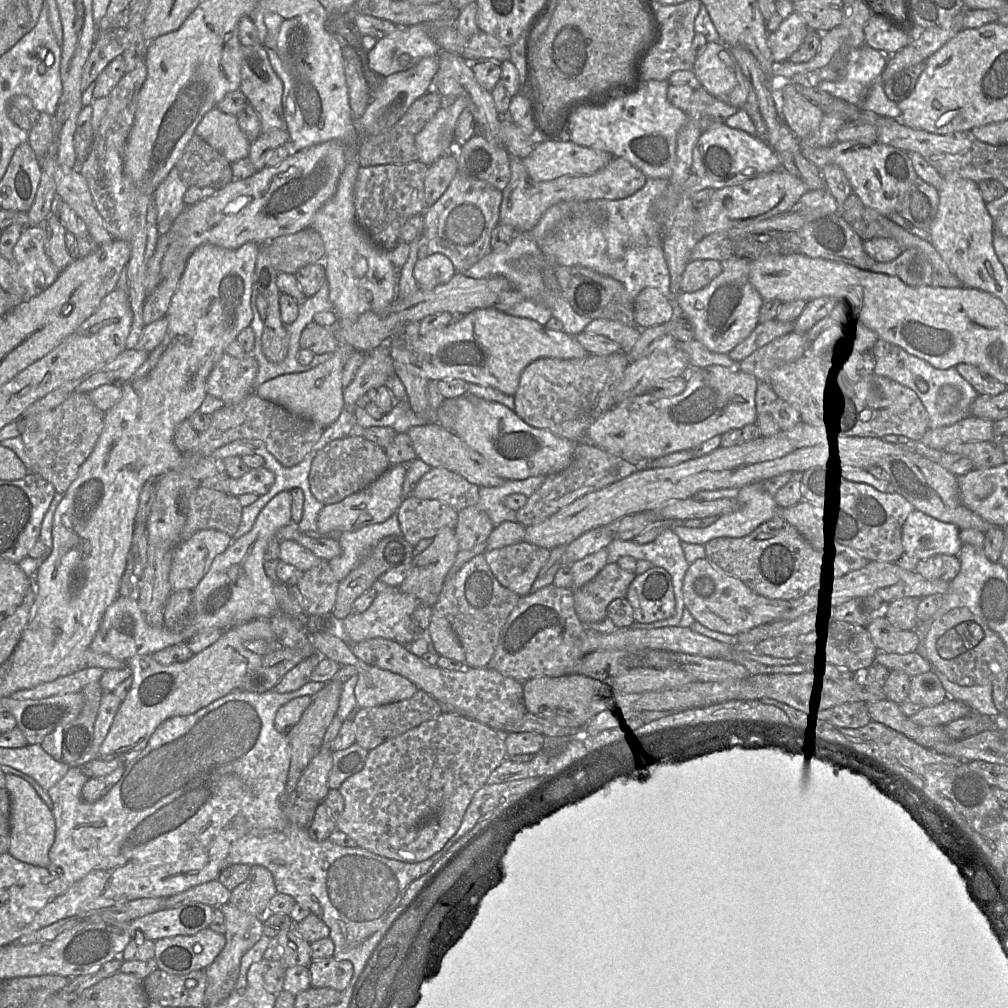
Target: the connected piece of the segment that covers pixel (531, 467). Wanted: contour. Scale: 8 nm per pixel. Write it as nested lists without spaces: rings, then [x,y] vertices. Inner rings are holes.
[[[468,393],[457,398],[444,398],[435,411],[435,421],[482,455],[495,473],[506,480],[549,476],[565,470],[571,464],[579,443],[527,424],[503,404]]]

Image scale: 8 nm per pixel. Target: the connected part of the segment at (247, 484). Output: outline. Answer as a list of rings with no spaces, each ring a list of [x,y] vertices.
[[[262,466],[250,469],[237,479],[224,478],[220,481],[220,491],[236,497],[250,493],[261,496],[270,490],[274,481],[274,473]]]

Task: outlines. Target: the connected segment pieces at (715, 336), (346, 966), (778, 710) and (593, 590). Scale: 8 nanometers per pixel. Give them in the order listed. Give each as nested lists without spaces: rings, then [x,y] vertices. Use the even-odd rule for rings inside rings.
[[[732,256],[720,263],[721,273],[706,287],[692,293],[679,292],[676,302],[693,326],[694,339],[711,352],[727,355],[756,326],[758,311],[764,301],[749,282],[749,260]]]
[[[330,958],[312,960],[308,966],[312,988],[332,988],[345,990],[353,974],[353,966],[348,960]]]
[[[731,699],[707,706],[677,711],[644,723],[646,733],[669,726],[726,719],[761,719],[792,724],[786,712],[772,699]]]
[[[616,562],[607,563],[591,580],[574,591],[574,608],[583,623],[600,622],[607,617],[607,607],[616,598],[625,598],[636,572],[622,569]]]

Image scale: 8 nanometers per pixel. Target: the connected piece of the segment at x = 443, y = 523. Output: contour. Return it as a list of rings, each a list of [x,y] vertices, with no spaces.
[[[406,496],[397,509],[402,536],[411,545],[424,538],[433,538],[440,529],[455,529],[458,511],[436,499],[420,499]]]

